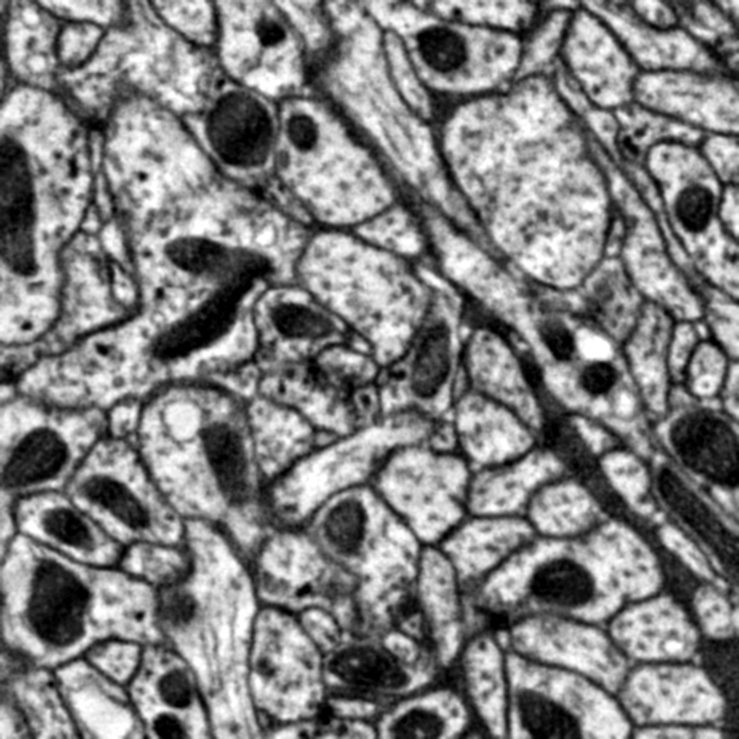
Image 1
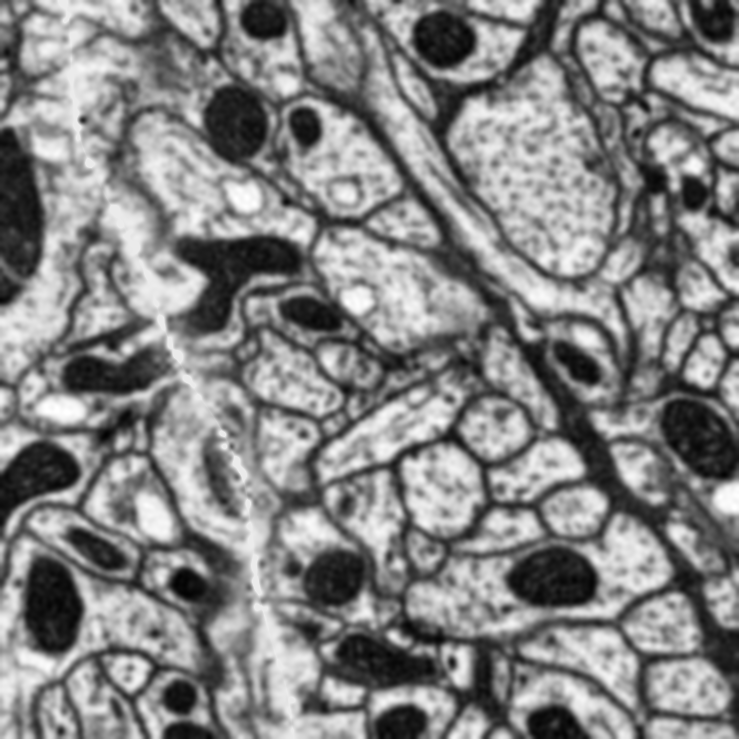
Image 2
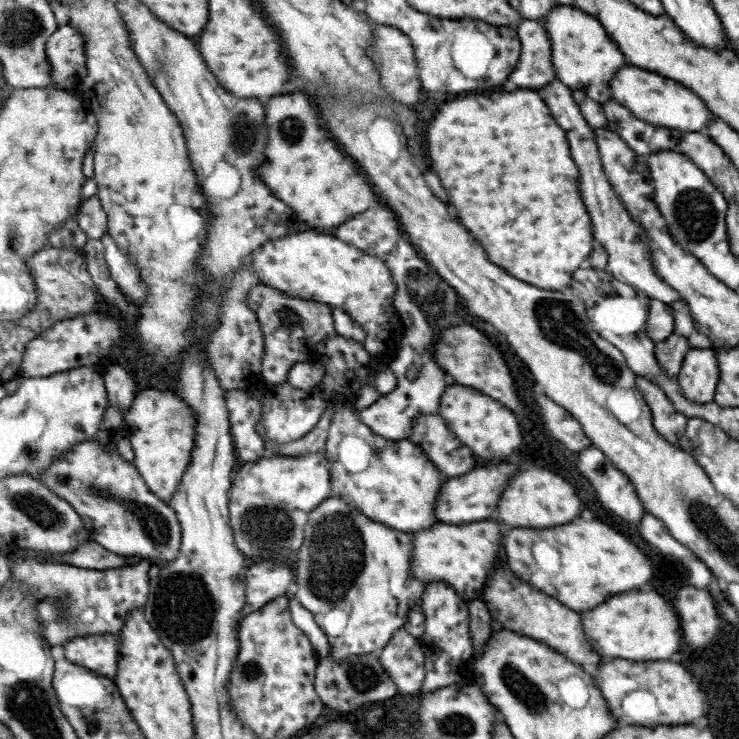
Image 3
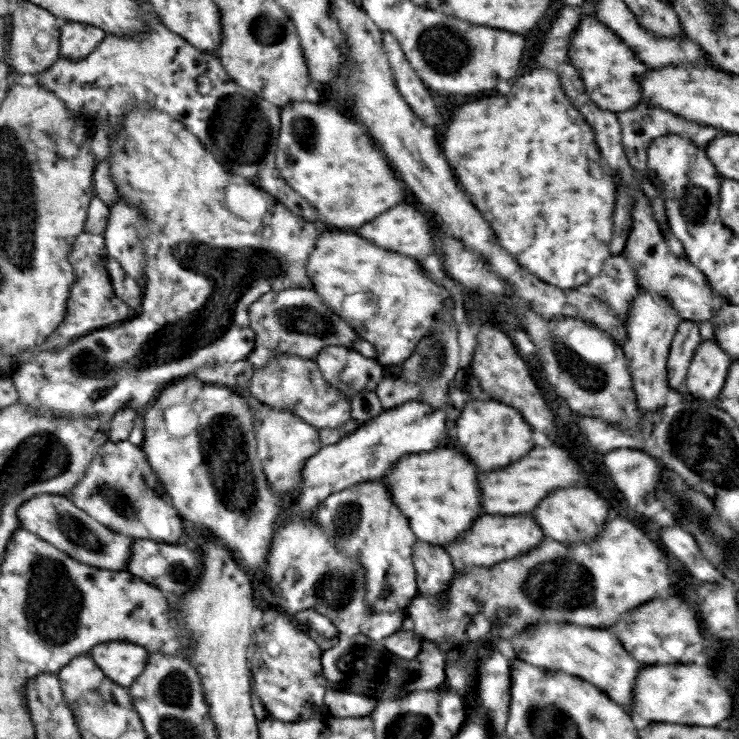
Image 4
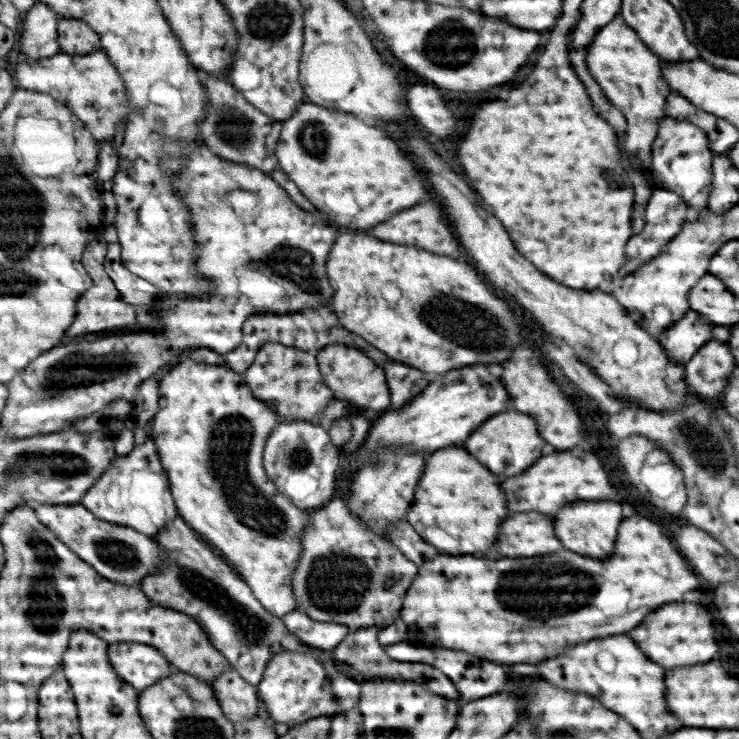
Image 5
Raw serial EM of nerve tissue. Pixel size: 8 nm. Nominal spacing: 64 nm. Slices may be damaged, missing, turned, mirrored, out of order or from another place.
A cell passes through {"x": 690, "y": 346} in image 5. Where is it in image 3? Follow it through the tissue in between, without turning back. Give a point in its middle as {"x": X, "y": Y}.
{"x": 672, "y": 353}

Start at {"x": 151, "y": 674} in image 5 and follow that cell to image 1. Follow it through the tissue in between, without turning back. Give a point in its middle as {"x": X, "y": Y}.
{"x": 120, "y": 660}

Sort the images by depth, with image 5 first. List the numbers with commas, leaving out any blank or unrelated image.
5, 2, 4, 1, 3

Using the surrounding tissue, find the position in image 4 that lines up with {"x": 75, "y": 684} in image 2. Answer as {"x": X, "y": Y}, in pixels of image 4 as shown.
{"x": 72, "y": 676}

